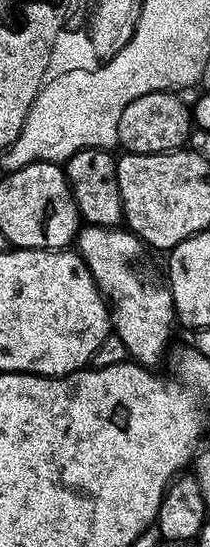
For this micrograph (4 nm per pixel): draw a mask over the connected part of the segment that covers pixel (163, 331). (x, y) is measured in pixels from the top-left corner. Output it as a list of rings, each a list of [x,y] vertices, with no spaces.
[[[85,225],[77,230],[75,249],[87,263],[97,290],[111,310],[112,332],[123,341],[128,356],[146,367],[157,367],[160,361],[162,364],[175,326],[173,295],[162,282],[160,285],[155,278],[145,274],[141,266],[141,238],[125,227],[108,229]]]

